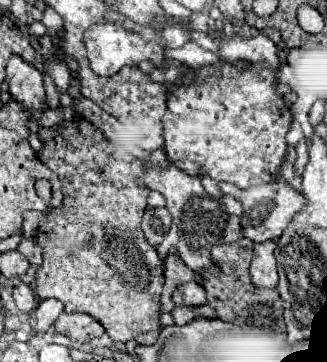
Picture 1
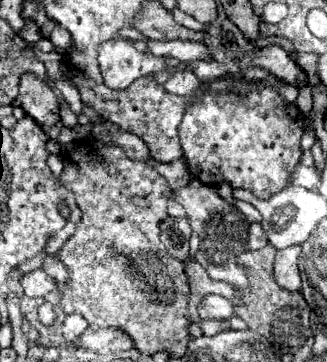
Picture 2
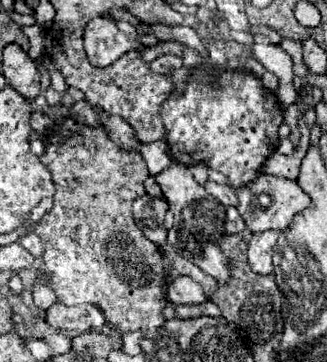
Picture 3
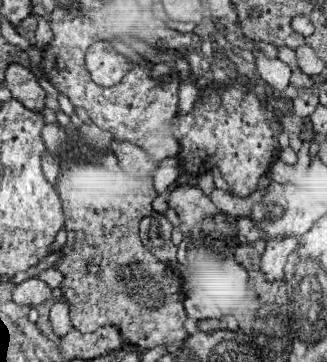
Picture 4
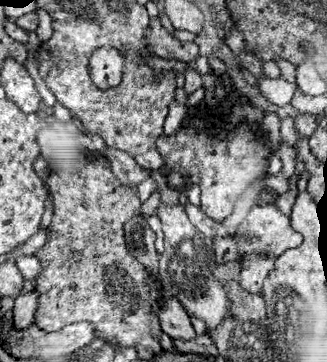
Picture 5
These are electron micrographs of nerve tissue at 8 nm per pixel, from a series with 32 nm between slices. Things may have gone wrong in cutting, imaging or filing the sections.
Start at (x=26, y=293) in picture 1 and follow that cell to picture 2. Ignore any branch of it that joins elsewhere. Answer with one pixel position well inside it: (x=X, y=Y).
(x=47, y=316)

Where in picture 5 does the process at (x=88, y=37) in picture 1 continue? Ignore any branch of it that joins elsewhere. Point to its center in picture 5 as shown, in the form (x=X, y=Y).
(x=107, y=67)

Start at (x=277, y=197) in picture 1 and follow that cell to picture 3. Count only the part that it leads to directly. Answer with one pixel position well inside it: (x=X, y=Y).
(x=269, y=204)

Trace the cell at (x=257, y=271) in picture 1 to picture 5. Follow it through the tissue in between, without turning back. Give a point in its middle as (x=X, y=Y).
(x=254, y=269)

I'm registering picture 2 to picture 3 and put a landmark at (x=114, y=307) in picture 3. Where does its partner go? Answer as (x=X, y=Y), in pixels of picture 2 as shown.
(x=144, y=327)

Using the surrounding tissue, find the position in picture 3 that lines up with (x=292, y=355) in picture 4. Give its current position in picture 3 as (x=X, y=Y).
(x=284, y=342)

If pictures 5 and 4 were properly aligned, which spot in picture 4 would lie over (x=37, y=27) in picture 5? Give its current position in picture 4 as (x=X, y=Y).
(x=36, y=31)

